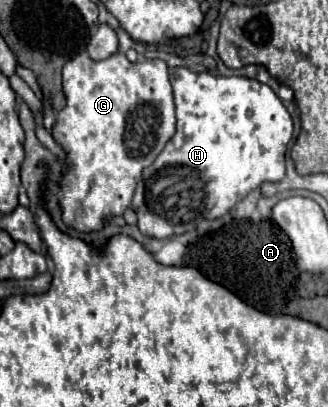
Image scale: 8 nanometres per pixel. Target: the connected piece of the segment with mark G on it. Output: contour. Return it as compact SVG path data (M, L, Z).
M81 52L79 56L71 58L65 66L63 66L63 92L67 98L67 104L61 112L57 112L57 122L53 126L53 138L65 148L67 158L65 158L65 174L61 178L61 188L59 188L59 204L63 208L63 220L73 226L79 232L91 232L91 230L99 230L109 216L113 214L123 214L123 210L131 204L137 180L141 176L141 170L147 168L155 156L159 156L159 152L165 148L167 140L171 140L171 136L175 134L175 100L173 100L173 92L171 92L171 82L169 82L169 68L163 60L141 60L141 62L129 62L125 54L113 54L107 60L91 60L91 56L87 52Z

